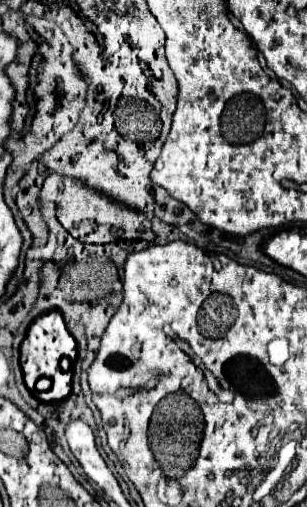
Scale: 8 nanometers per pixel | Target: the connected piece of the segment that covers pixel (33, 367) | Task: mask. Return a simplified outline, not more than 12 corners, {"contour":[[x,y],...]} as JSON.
{"contour":[[49,311],[31,323],[21,345],[23,377],[71,377],[51,349],[77,349],[63,315]]}

